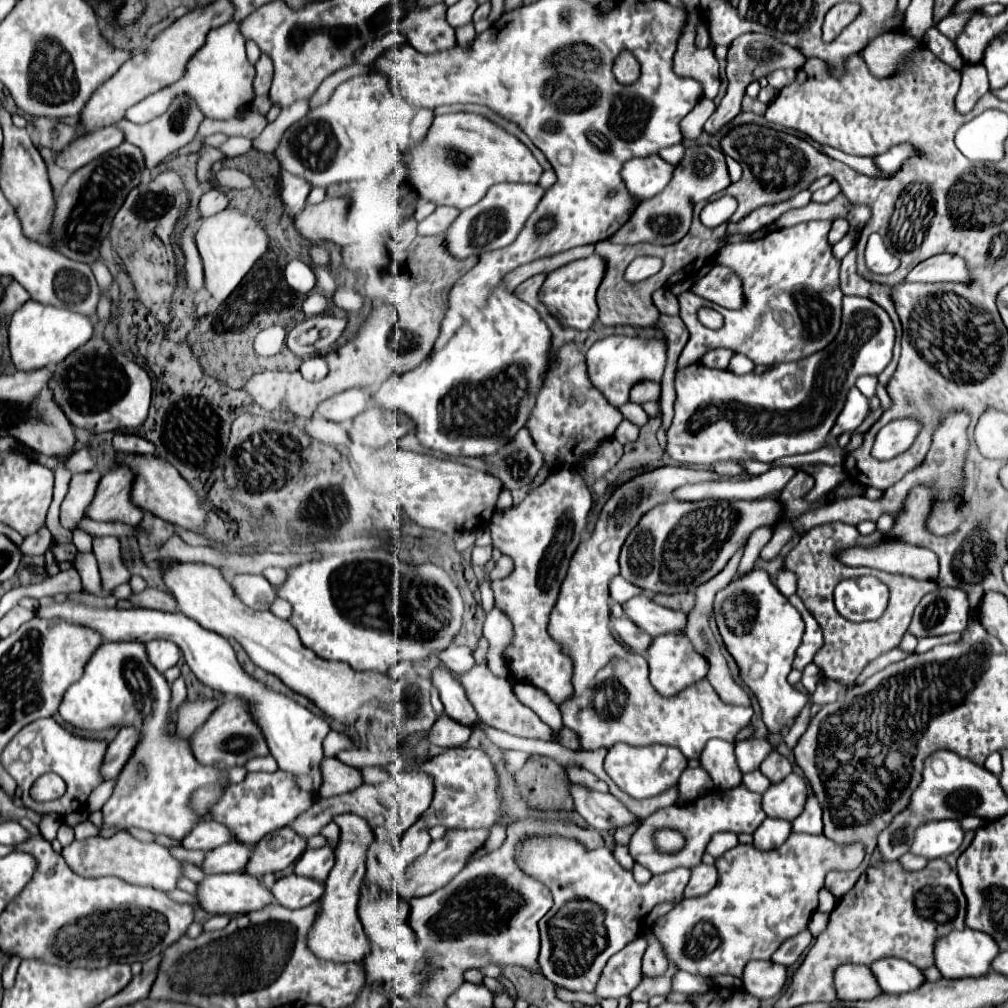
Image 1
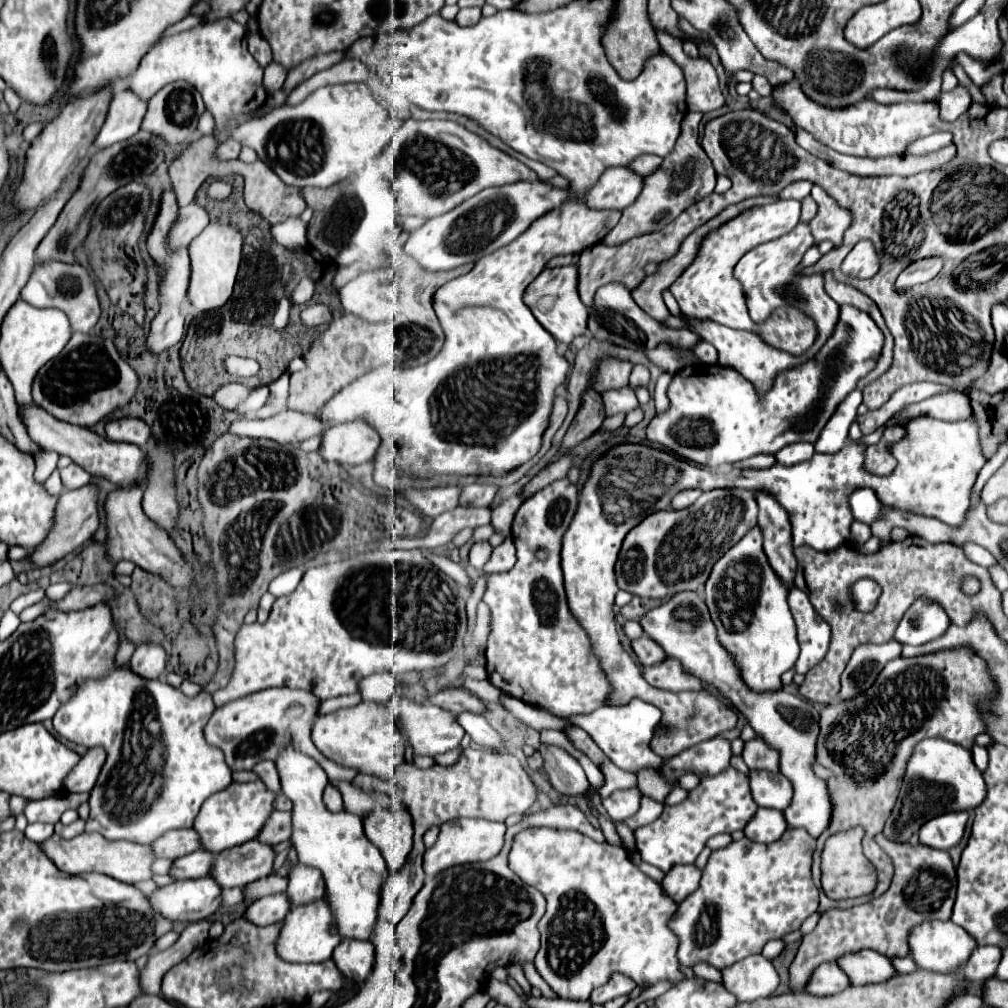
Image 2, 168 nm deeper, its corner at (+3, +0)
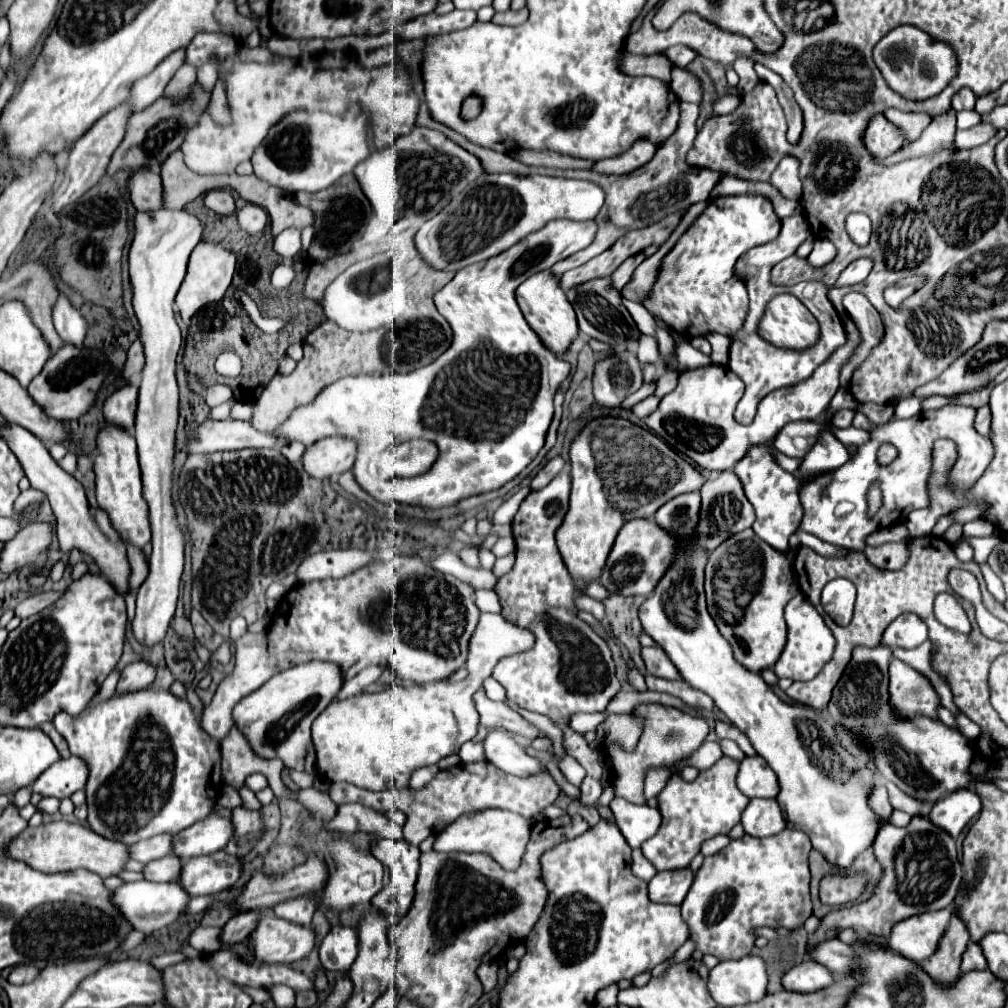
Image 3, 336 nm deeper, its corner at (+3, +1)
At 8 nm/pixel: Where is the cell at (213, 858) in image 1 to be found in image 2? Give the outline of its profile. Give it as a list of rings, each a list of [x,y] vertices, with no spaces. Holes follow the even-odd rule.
[[[199,849],[193,851],[185,857],[179,857],[173,867],[171,867],[171,875],[175,879],[199,879],[199,877],[207,877],[213,869],[213,859],[215,855],[211,851]]]

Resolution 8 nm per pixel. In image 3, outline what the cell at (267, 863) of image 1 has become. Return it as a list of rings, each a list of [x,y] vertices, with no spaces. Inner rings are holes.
[[[225,852],[185,860],[177,884],[189,896],[207,896],[231,888],[241,874],[241,860]]]

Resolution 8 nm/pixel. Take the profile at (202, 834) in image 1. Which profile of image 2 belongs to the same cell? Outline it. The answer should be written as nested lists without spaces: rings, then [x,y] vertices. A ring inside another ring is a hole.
[[[177,829],[171,833],[165,833],[165,837],[159,837],[153,845],[153,851],[157,857],[167,857],[167,859],[177,859],[187,853],[193,853],[201,849],[201,837],[199,833],[191,829]]]

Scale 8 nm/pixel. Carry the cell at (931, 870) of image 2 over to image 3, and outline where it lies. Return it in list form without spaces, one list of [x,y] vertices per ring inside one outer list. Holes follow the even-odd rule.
[[[927,816],[911,818],[911,822],[905,828],[885,824],[875,838],[873,852],[877,862],[883,866],[883,878],[879,880],[879,886],[873,890],[873,896],[855,906],[829,912],[823,918],[821,932],[809,936],[807,942],[809,946],[825,938],[835,938],[837,926],[839,928],[853,926],[859,928],[861,932],[887,938],[893,924],[897,924],[897,920],[927,910],[941,910],[953,904],[959,882],[963,878],[963,866],[957,860],[955,838],[943,828],[935,826]],[[897,864],[899,864],[899,884],[897,884]]]

